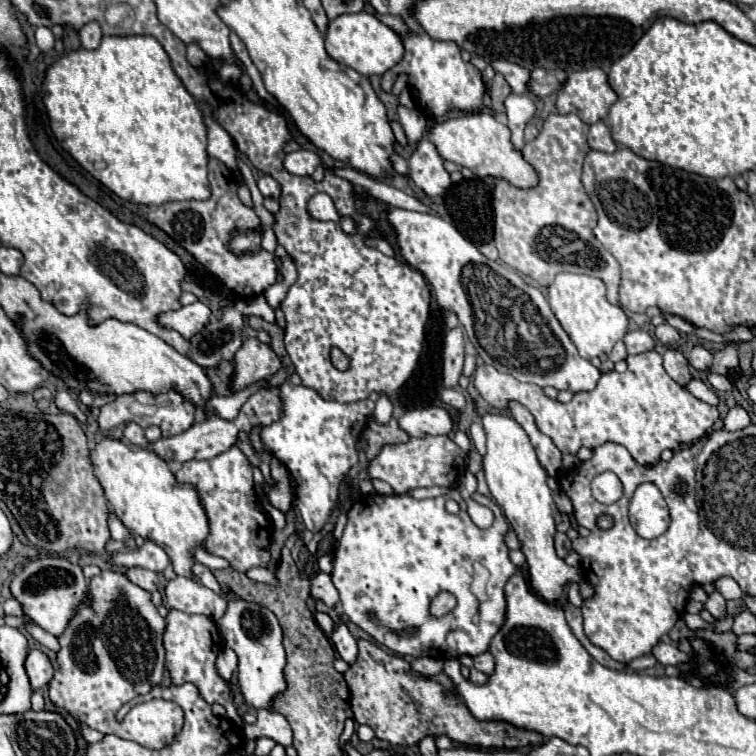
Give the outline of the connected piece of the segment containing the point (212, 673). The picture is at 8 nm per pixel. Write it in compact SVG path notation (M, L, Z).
M170 609L166 615L166 629L164 629L164 649L166 649L166 669L170 673L172 685L194 683L200 697L208 703L220 703L226 707L228 718L239 723L239 716L233 704L232 685L230 681L222 679L216 669L216 657L222 651L224 643L218 633L216 623L206 615L188 615L176 609Z

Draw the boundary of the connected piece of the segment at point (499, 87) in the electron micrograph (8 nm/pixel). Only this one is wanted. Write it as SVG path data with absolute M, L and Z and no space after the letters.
M496 73L494 81L492 81L492 109L500 115L504 111L504 99L510 95L510 85L508 81Z

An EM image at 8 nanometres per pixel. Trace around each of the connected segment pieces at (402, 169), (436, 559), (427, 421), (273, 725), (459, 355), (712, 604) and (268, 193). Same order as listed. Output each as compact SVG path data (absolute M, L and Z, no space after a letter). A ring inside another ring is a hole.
M390 155L390 165L392 165L392 169L394 169L394 173L398 173L398 175L402 175L404 179L408 179L410 177L410 169L408 169L408 161L404 159L404 157L400 157L400 155Z
M456 489L434 499L414 499L396 493L358 497L348 511L348 523L332 561L332 583L340 593L340 603L348 619L372 635L380 645L406 657L428 655L434 659L454 659L488 651L492 637L506 621L504 585L518 569L488 569L490 599L478 607L478 599L470 591L474 561L482 565L514 563L506 555L510 549L504 543L504 535L510 527L502 509L494 499L480 493L474 493L474 501L488 503L494 513L492 527L480 529L472 523L466 513L466 501ZM448 499L460 505L458 515L444 509ZM432 563L434 569L430 569ZM440 591L450 591L458 599L458 605L442 619L434 619L430 615L430 603ZM474 615L478 615L478 623L470 621ZM402 629L416 629L416 635L388 637Z
M437 406L409 410L398 419L398 425L410 437L448 435L452 431L452 419L448 411Z
M278 711L274 713L258 713L256 725L244 725L242 729L244 739L258 739L258 737L270 737L276 743L288 747L292 745L292 729Z
M462 327L448 331L444 341L444 387L456 387L464 365L464 337Z
M714 591L706 601L706 609L712 613L714 619L724 619L726 617L726 599L718 591Z
M262 175L258 179L258 189L260 189L260 193L264 197L272 197L272 199L280 197L280 183L274 177L270 177L270 175Z

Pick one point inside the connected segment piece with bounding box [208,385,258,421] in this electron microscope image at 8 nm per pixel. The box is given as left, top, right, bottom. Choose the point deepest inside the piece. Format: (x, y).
(227, 407)

